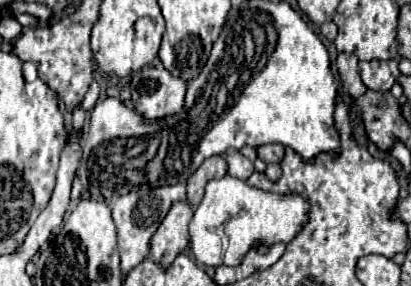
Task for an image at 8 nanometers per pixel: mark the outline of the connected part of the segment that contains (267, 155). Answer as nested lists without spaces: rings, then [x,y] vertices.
[[[265,144],[265,146],[259,146],[259,148],[257,148],[257,156],[259,156],[265,164],[269,164],[269,162],[279,162],[281,156],[283,156],[283,152],[285,152],[285,148],[279,146],[279,144]]]

